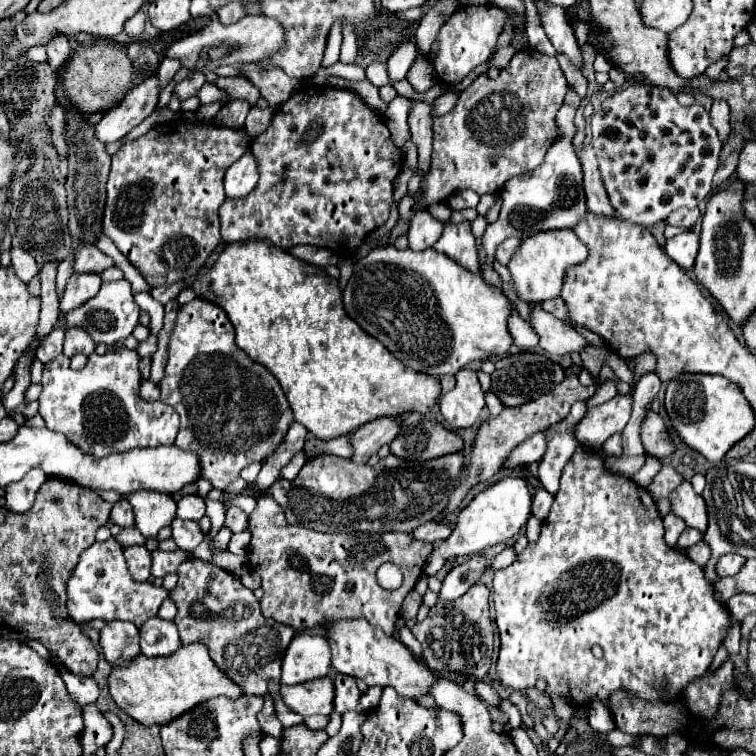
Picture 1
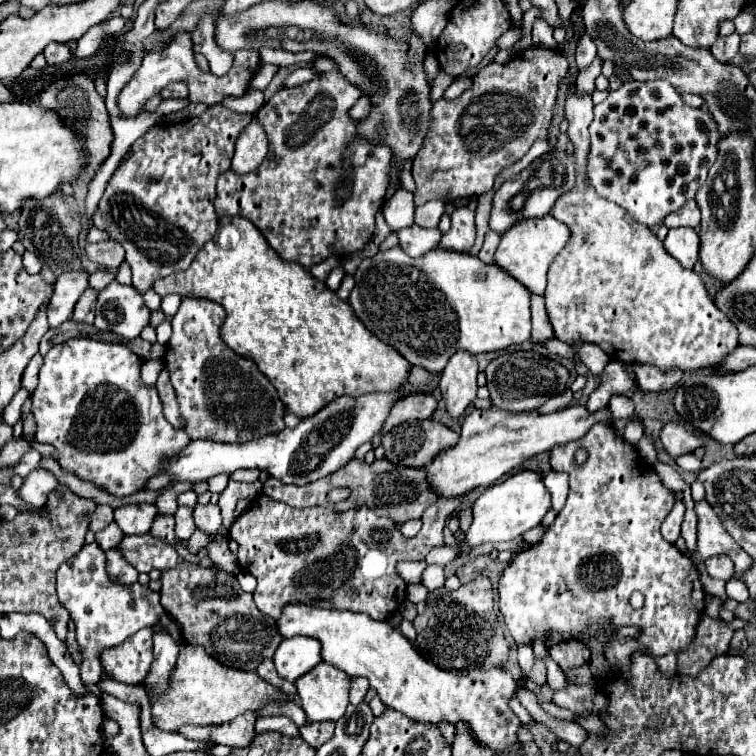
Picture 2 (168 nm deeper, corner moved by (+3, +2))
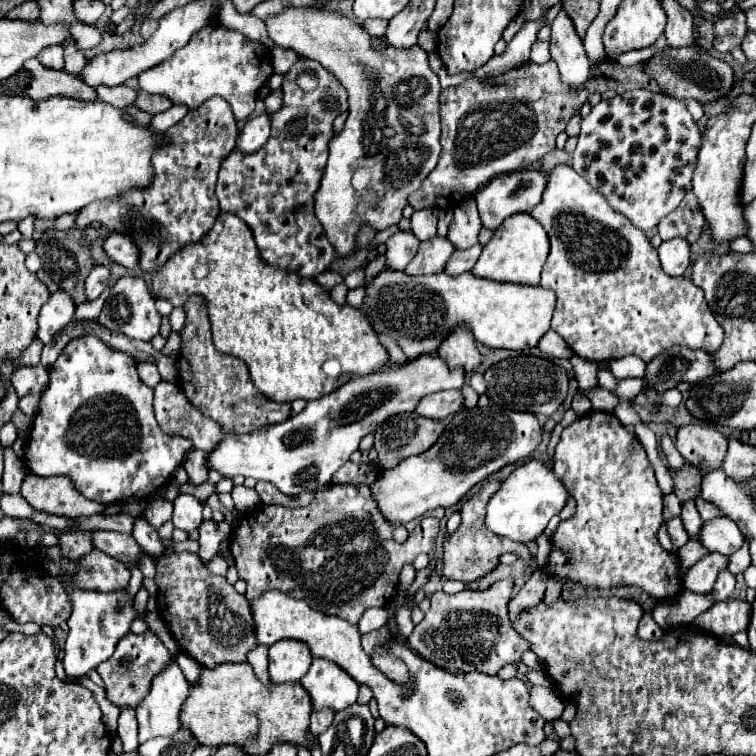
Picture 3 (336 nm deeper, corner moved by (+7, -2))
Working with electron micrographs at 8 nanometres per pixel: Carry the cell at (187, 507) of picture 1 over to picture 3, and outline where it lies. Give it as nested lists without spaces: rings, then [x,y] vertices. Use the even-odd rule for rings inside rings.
[[[212,520],[200,524],[200,550],[198,556],[202,562],[210,562],[220,552],[220,542],[230,536],[230,526],[226,522],[214,524]]]

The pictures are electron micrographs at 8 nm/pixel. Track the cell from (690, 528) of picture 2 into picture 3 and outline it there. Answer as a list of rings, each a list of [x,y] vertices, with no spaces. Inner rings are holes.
[[[696,496],[690,498],[690,500],[686,500],[686,502],[682,502],[682,514],[680,514],[680,518],[682,518],[688,534],[694,538],[700,532],[700,528],[702,528],[702,518],[700,518],[700,514],[696,510]]]

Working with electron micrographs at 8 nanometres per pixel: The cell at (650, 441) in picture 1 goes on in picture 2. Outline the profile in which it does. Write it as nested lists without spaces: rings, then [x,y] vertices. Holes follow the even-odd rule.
[[[678,422],[664,424],[660,430],[660,440],[672,458],[694,452],[698,446],[702,446],[702,442],[694,436],[694,432]]]

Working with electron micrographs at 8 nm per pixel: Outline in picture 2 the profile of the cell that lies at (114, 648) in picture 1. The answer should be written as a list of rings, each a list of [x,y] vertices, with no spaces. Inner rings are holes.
[[[140,630],[120,646],[102,650],[100,662],[110,678],[122,684],[140,684],[152,664],[152,630]]]

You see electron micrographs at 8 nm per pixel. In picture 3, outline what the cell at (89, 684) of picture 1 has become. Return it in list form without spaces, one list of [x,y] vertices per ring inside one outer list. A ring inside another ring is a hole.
[[[58,546],[48,548],[48,558],[52,558],[60,566],[60,578],[66,588],[66,592],[72,598],[72,616],[68,618],[68,638],[66,638],[66,648],[64,648],[64,670],[68,676],[86,676],[90,670],[94,670],[100,662],[110,658],[114,654],[114,648],[118,640],[130,632],[130,622],[138,618],[138,614],[132,608],[132,600],[126,598],[126,592],[114,592],[114,594],[102,594],[102,592],[88,592],[88,590],[78,590],[72,582],[64,580],[64,574],[72,572],[76,562],[64,560],[60,556]]]

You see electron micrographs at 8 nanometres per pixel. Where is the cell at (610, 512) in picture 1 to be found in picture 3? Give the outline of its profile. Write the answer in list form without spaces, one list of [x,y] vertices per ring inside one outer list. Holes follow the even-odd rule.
[[[592,410],[562,430],[562,438],[554,454],[554,472],[572,492],[576,500],[576,514],[560,522],[552,538],[552,552],[546,572],[566,580],[590,584],[598,590],[636,584],[658,600],[674,600],[682,590],[682,580],[678,576],[678,556],[666,552],[656,538],[656,532],[664,522],[662,490],[658,488],[654,470],[640,440],[630,434],[614,414]]]

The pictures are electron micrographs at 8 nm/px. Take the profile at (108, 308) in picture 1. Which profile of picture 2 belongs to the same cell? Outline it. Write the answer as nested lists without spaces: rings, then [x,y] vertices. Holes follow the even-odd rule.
[[[112,282],[96,298],[96,330],[110,330],[132,340],[150,322],[150,310],[134,286]]]

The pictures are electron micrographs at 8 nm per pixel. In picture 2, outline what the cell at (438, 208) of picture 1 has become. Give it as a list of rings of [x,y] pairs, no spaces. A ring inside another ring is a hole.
[[[434,200],[434,202],[422,204],[420,208],[416,208],[416,224],[424,226],[424,228],[436,228],[442,214],[444,214],[444,204],[442,202]]]

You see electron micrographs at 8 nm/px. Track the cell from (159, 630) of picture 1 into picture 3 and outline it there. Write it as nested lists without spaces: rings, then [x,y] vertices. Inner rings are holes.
[[[172,660],[170,666],[166,666],[166,670],[154,678],[150,694],[142,700],[142,706],[138,706],[138,710],[136,710],[136,718],[138,718],[138,726],[140,726],[140,742],[174,734],[174,730],[180,728],[180,710],[182,710],[188,694],[190,694],[190,684],[184,678],[182,670],[178,668],[176,660]]]

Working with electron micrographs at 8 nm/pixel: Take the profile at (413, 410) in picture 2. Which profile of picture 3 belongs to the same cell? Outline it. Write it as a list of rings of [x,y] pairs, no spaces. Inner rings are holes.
[[[446,390],[446,392],[438,392],[438,394],[430,394],[430,396],[422,398],[416,412],[426,418],[444,420],[446,416],[456,414],[462,408],[464,408],[462,392],[460,390]]]

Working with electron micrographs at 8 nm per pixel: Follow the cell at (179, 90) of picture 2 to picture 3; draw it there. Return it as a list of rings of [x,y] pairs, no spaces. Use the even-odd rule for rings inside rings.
[[[138,92],[136,100],[134,100],[134,106],[142,112],[148,112],[148,114],[160,114],[164,110],[168,110],[172,106],[172,102],[168,98],[162,98],[162,96],[152,96],[152,94],[146,94],[146,92]]]

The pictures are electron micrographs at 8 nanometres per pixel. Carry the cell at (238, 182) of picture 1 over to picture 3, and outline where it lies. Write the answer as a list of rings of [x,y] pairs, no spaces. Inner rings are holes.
[[[260,114],[246,122],[244,130],[236,140],[236,148],[240,148],[244,154],[254,154],[260,150],[260,146],[266,144],[268,138],[270,138],[270,116]]]

